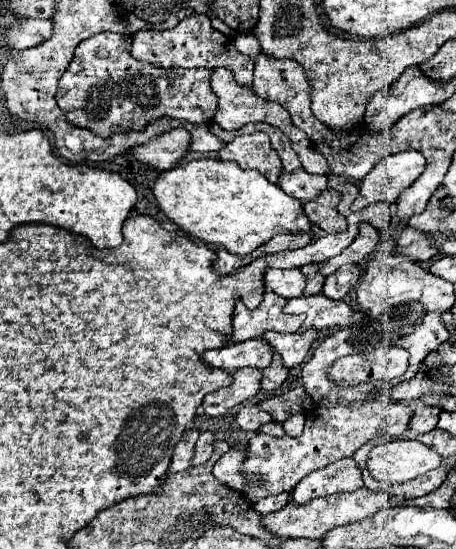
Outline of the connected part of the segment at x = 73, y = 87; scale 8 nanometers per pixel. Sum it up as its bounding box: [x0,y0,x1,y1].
[58,33,216,137]

